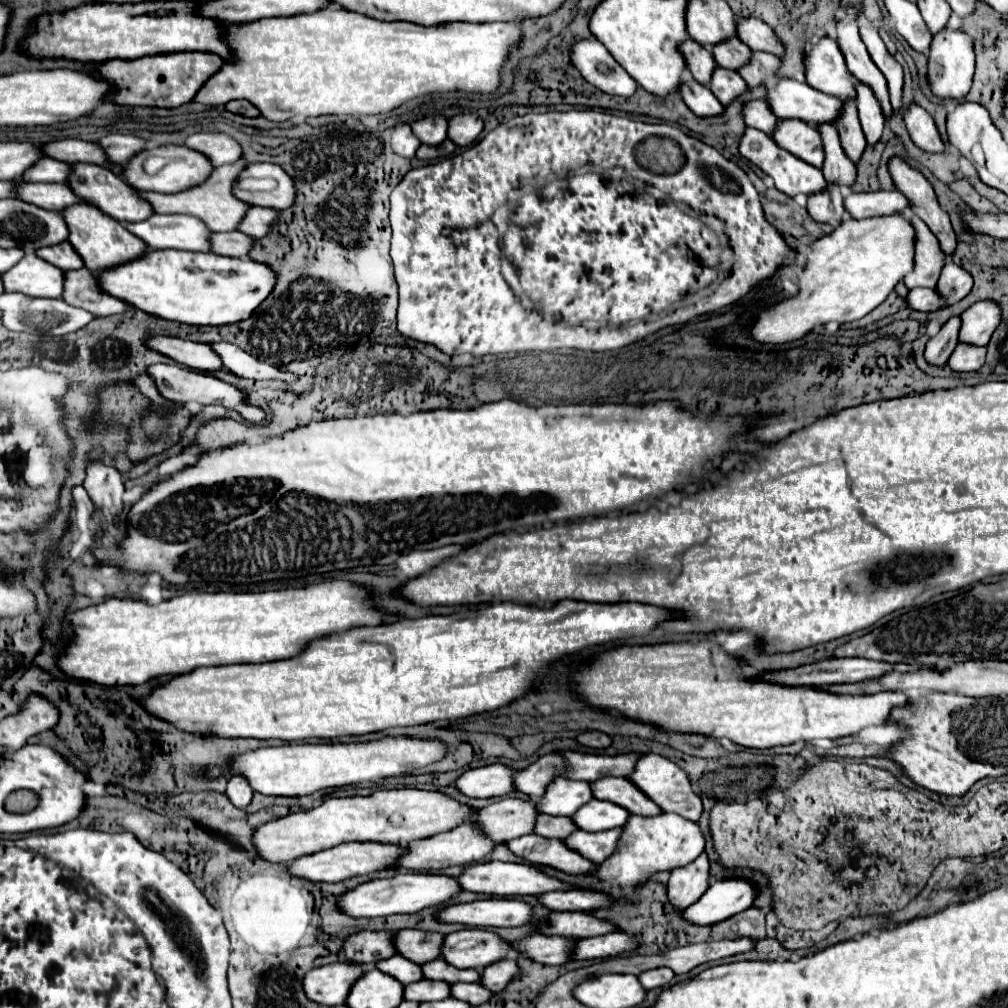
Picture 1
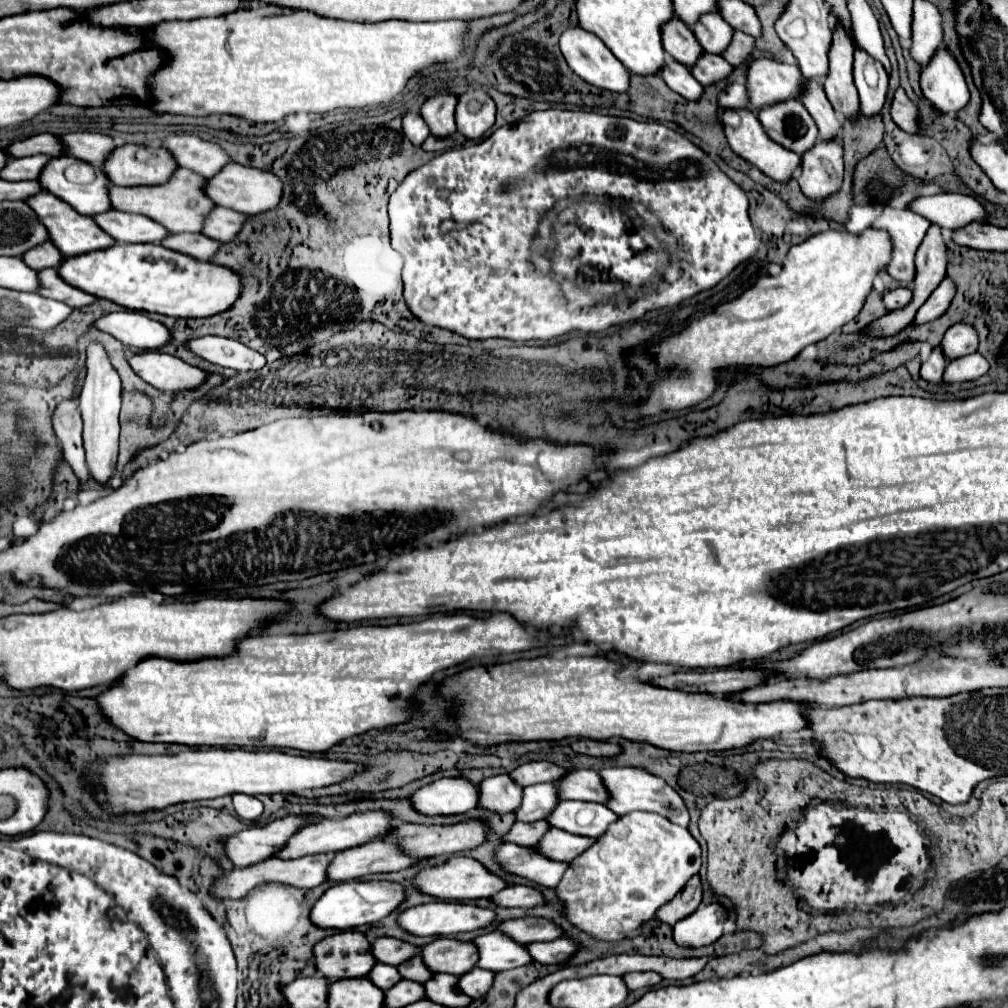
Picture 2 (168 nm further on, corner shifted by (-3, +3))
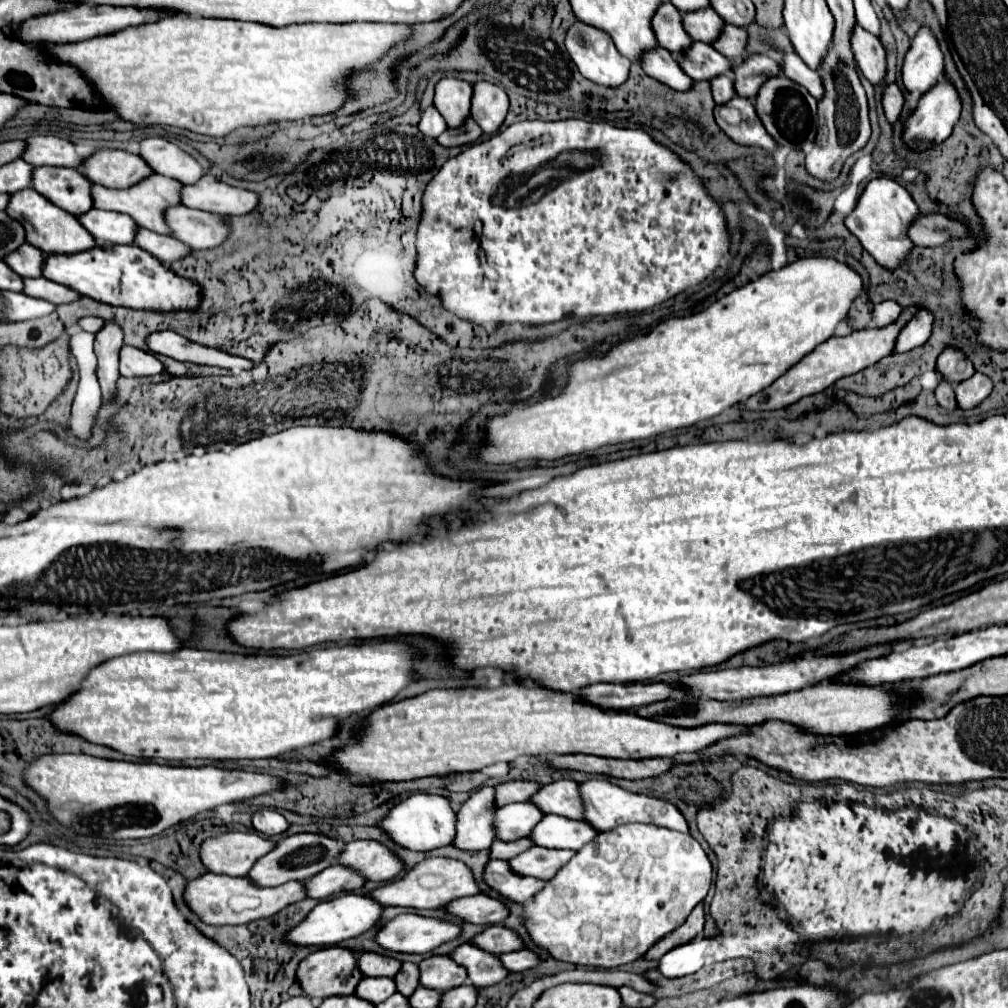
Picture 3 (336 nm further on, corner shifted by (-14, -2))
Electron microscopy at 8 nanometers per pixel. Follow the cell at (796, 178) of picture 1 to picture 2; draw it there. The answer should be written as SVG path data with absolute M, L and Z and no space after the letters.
M739 108L737 112L739 112L739 116L741 116L741 124L739 124L737 128L733 128L733 126L723 126L723 132L725 132L727 140L729 140L731 150L733 150L735 154L739 154L741 158L745 158L747 162L751 162L753 166L757 166L757 168L759 168L763 174L767 174L769 178L779 180L779 182L787 182L787 180L793 176L793 170L799 166L801 158L799 158L795 152L783 148L781 144L775 144L775 142L765 134L763 126L759 124L757 116L755 116L751 110Z

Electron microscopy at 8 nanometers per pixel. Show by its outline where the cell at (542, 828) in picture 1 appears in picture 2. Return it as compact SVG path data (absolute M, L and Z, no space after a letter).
M539 820L539 822L531 822L531 824L515 822L515 824L511 826L511 830L501 838L501 842L511 842L511 844L531 846L533 842L539 842L547 830L549 830L549 826L543 824L543 820Z

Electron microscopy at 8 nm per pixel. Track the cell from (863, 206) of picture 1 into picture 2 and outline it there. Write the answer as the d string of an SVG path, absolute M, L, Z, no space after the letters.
M935 194L915 198L909 210L919 212L929 222L937 222L943 230L957 230L969 222L983 222L987 218L981 204L967 194Z

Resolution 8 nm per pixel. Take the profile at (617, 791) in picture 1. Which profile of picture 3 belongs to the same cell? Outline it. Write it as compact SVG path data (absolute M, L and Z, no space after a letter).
M554 781L538 789L538 793L530 799L544 813L558 813L564 817L580 819L584 817L584 805L580 797L580 783L576 781Z

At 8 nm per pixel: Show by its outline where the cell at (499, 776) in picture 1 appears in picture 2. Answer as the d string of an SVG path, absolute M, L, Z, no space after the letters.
M441 778L411 794L411 804L425 816L465 814L475 808L477 786L465 778Z

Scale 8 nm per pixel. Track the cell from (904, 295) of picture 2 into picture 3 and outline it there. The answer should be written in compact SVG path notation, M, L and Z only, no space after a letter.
M884 301L884 303L878 303L876 309L874 309L874 323L876 327L884 327L884 325L890 325L892 321L896 321L896 317L902 313L902 307L900 303L894 303L894 301Z

